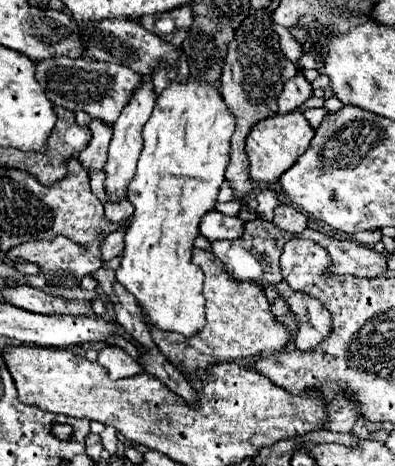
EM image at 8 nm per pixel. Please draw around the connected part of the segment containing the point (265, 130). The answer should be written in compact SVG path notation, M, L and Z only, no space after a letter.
M293 112L285 116L275 114L269 120L261 120L261 124L255 124L253 132L247 138L247 148L245 148L251 160L251 178L265 186L275 184L281 178L281 174L289 170L295 164L295 160L307 150L313 132L315 130L309 126L309 122L301 112Z

